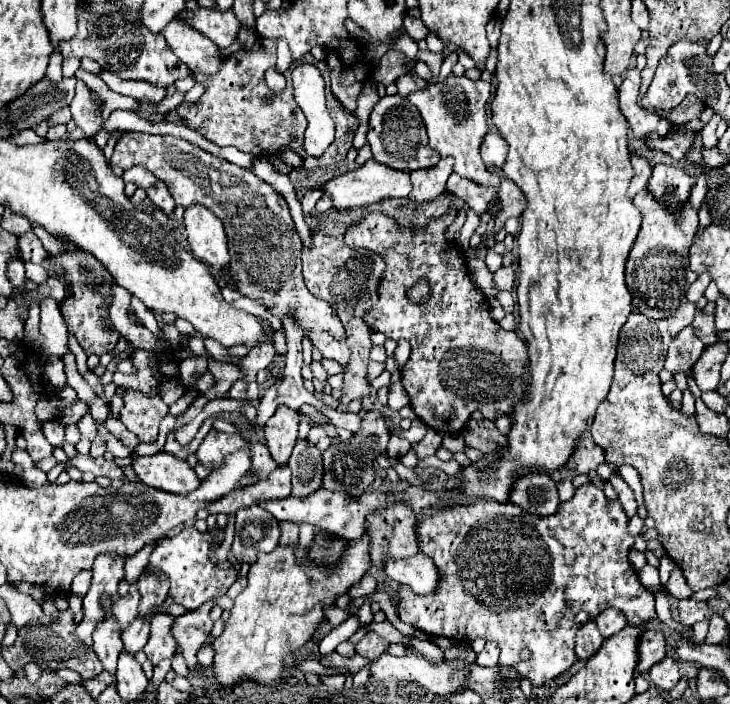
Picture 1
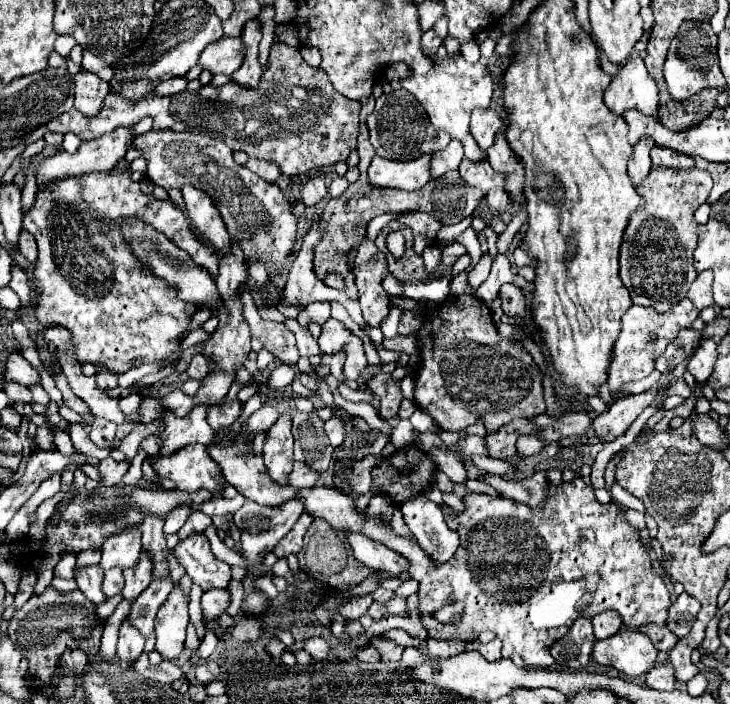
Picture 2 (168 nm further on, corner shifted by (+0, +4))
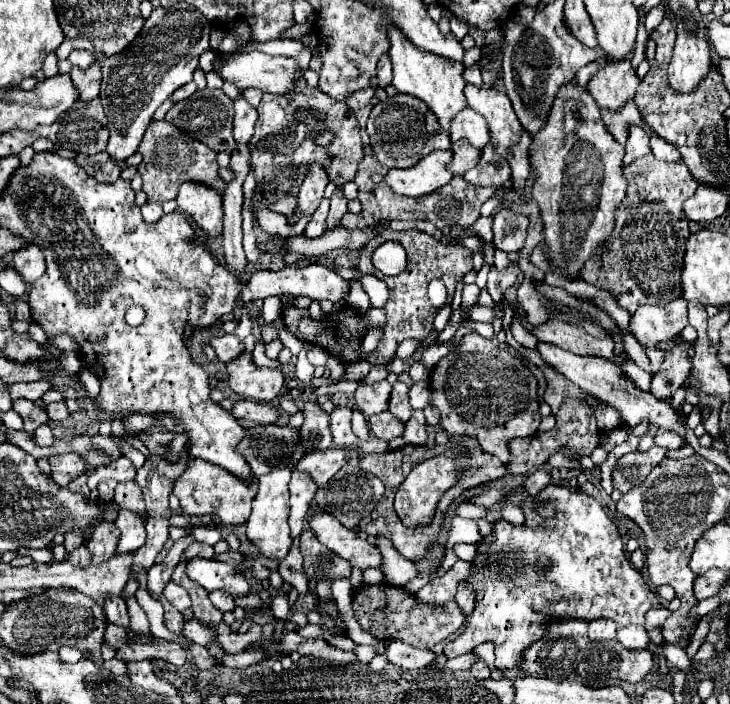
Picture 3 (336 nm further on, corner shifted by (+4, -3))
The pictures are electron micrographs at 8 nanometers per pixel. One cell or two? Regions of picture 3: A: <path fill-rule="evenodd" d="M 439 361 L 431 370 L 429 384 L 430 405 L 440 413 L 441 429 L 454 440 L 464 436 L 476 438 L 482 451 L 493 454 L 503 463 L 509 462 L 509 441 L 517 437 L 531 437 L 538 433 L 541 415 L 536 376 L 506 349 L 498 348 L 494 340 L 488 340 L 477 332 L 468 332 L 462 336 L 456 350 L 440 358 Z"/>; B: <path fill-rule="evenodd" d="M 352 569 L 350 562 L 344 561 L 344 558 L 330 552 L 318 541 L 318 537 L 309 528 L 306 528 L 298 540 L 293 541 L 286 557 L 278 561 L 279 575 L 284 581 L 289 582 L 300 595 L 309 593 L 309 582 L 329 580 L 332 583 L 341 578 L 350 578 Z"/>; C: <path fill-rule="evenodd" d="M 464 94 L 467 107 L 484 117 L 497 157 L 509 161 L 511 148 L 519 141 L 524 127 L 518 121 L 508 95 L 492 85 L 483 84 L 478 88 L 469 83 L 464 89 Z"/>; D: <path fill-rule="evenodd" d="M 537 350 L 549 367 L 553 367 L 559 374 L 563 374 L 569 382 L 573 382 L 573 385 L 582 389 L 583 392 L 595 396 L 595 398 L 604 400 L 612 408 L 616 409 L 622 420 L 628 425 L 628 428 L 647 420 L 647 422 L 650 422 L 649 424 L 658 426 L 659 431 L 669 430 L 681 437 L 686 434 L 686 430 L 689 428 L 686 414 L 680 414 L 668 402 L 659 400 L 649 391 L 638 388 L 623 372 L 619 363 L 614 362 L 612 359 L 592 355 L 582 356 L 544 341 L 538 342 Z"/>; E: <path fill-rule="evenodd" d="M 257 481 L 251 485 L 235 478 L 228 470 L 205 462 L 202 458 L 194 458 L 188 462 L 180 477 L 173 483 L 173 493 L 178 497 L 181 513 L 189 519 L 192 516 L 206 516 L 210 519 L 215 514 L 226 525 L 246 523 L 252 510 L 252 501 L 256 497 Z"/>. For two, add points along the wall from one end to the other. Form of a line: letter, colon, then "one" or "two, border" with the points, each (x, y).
A: one
B: two, border (298, 540), (298, 546), (302, 554), (302, 572), (309, 581)
C: one
D: one
E: one

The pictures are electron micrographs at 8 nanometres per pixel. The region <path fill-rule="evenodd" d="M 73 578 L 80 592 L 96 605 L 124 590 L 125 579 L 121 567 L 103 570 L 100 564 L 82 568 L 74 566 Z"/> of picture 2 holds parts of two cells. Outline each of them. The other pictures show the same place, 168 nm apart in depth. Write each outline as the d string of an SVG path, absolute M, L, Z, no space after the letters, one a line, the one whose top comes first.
M88 565L87 567L74 566L74 581L78 585L80 592L91 600L92 603L100 605L107 598L101 590L101 580L103 580L104 570L98 565Z
M113 567L104 570L103 580L101 580L101 590L105 598L114 597L124 590L125 579L121 567Z

